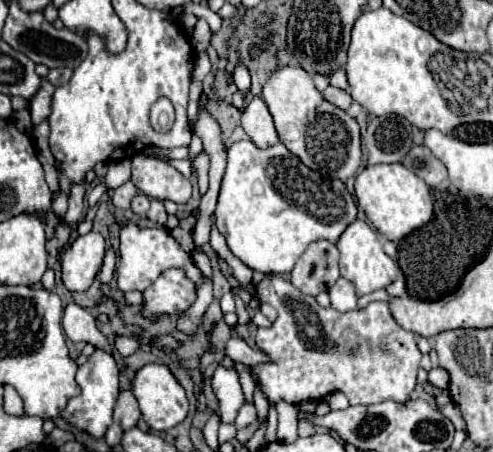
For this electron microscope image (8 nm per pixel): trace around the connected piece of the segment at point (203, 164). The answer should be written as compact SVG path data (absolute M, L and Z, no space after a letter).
M199 154L195 158L195 168L197 168L197 174L199 174L199 194L203 196L205 190L209 188L209 158L207 158L207 154Z

